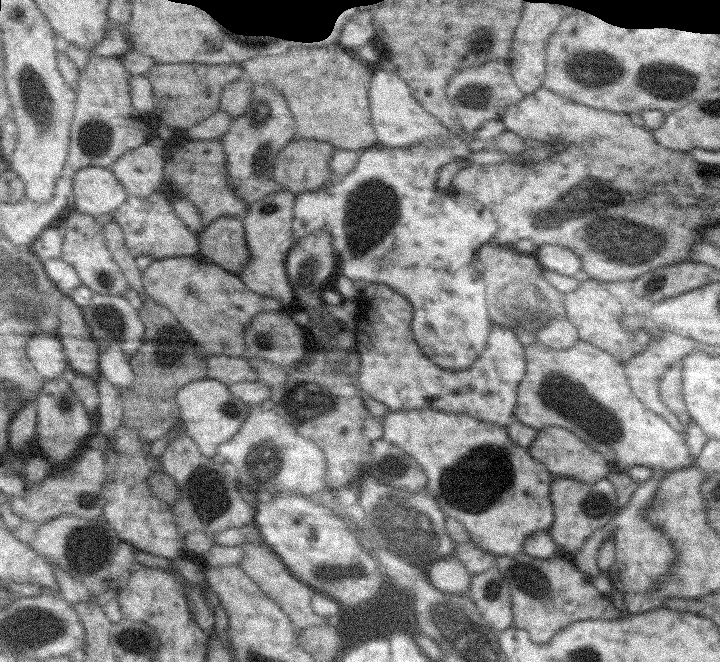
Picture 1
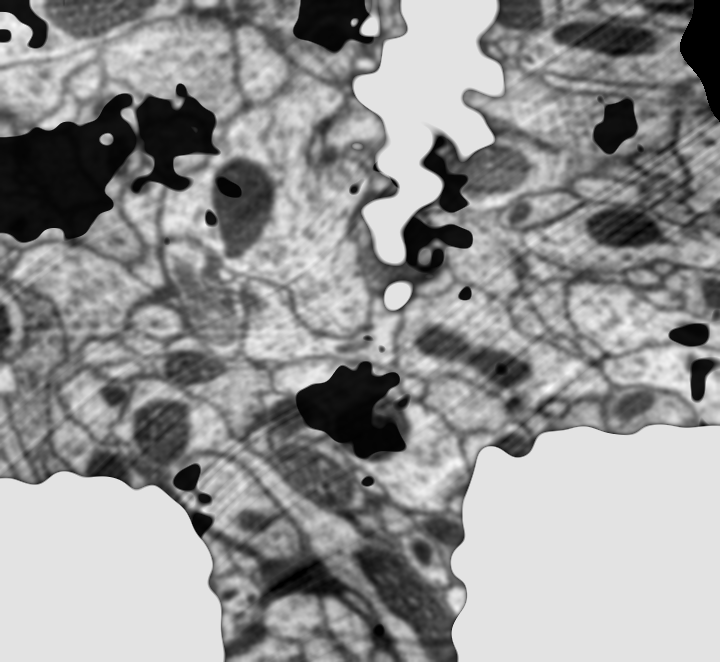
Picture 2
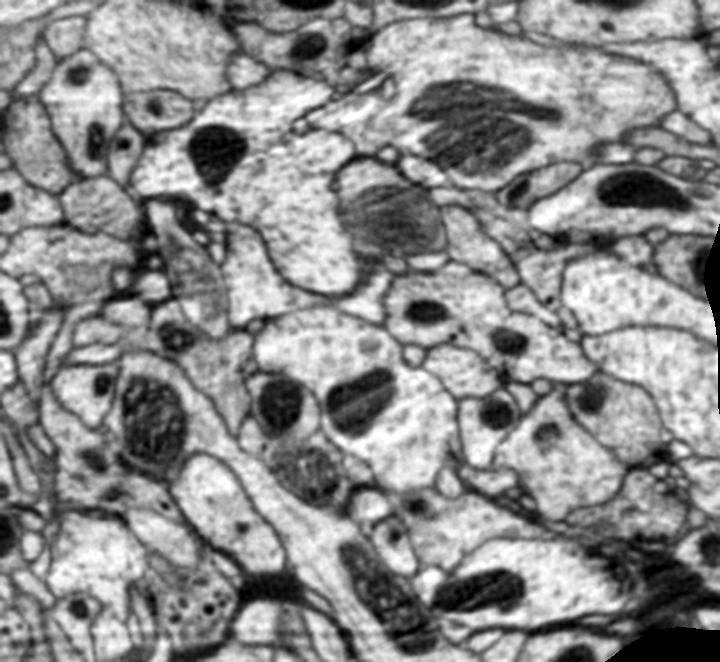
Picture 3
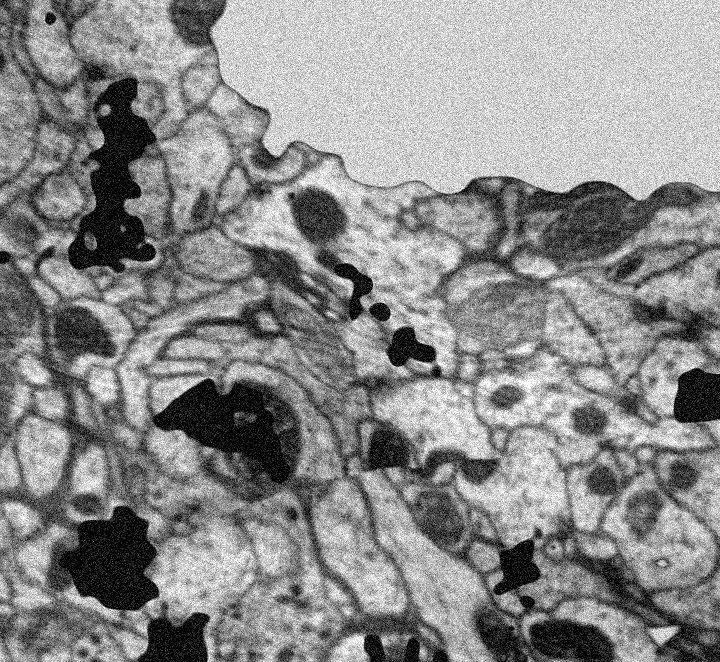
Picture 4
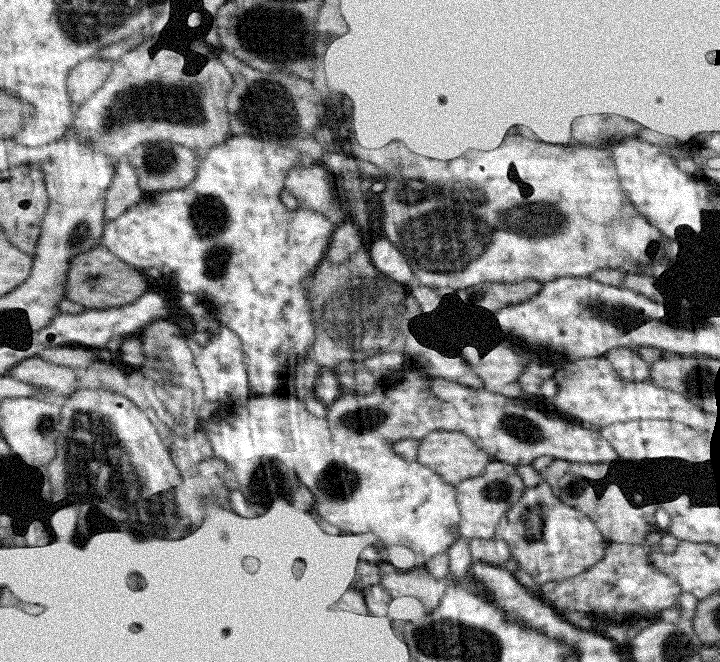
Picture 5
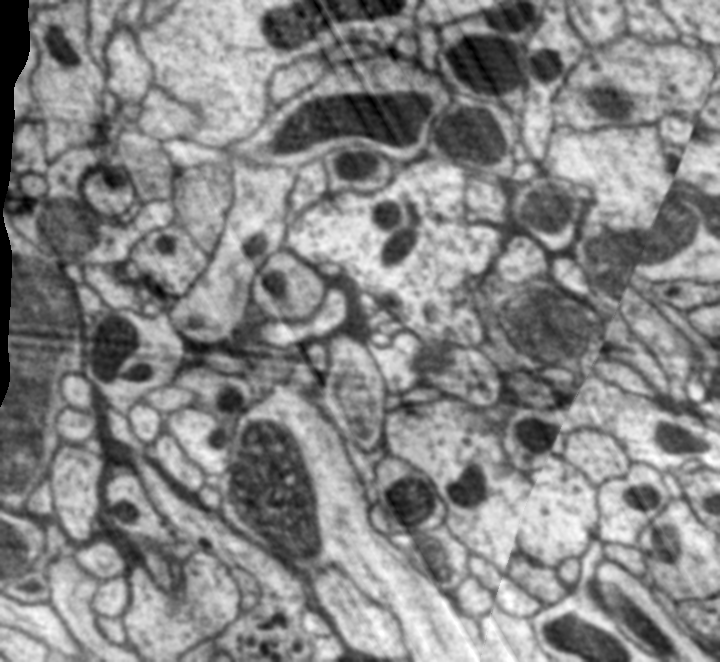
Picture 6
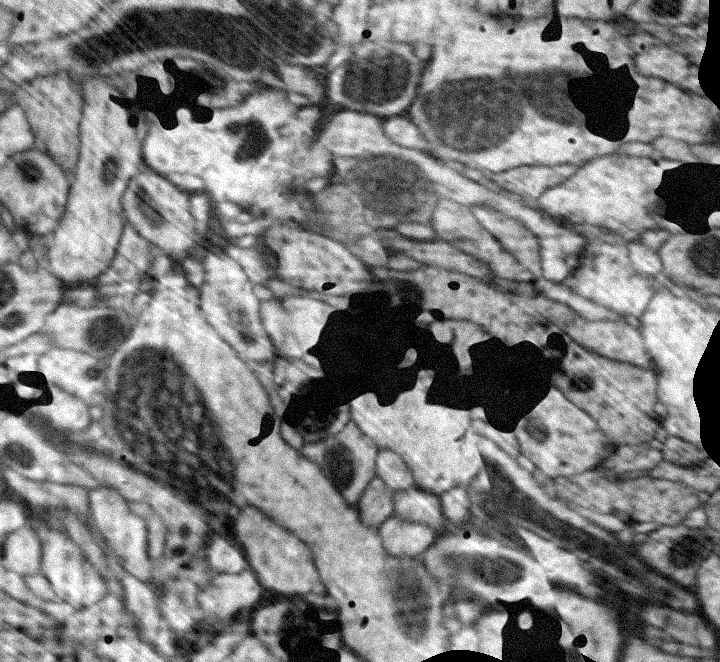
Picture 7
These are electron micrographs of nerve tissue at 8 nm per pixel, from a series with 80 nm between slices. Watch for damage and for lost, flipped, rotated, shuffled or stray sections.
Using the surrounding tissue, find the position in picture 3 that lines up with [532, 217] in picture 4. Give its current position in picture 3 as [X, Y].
[410, 121]

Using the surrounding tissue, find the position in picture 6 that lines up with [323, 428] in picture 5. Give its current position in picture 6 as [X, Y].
[501, 431]

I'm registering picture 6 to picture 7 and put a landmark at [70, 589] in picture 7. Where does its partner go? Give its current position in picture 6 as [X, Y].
[149, 643]

